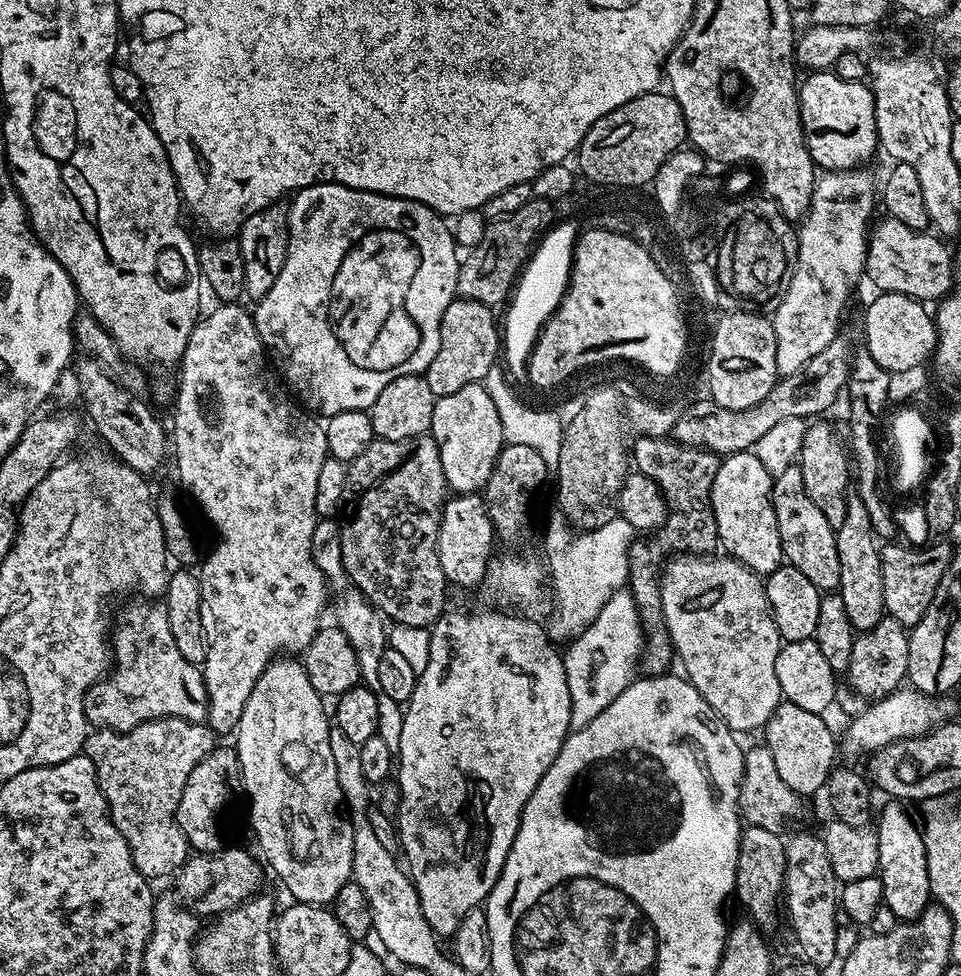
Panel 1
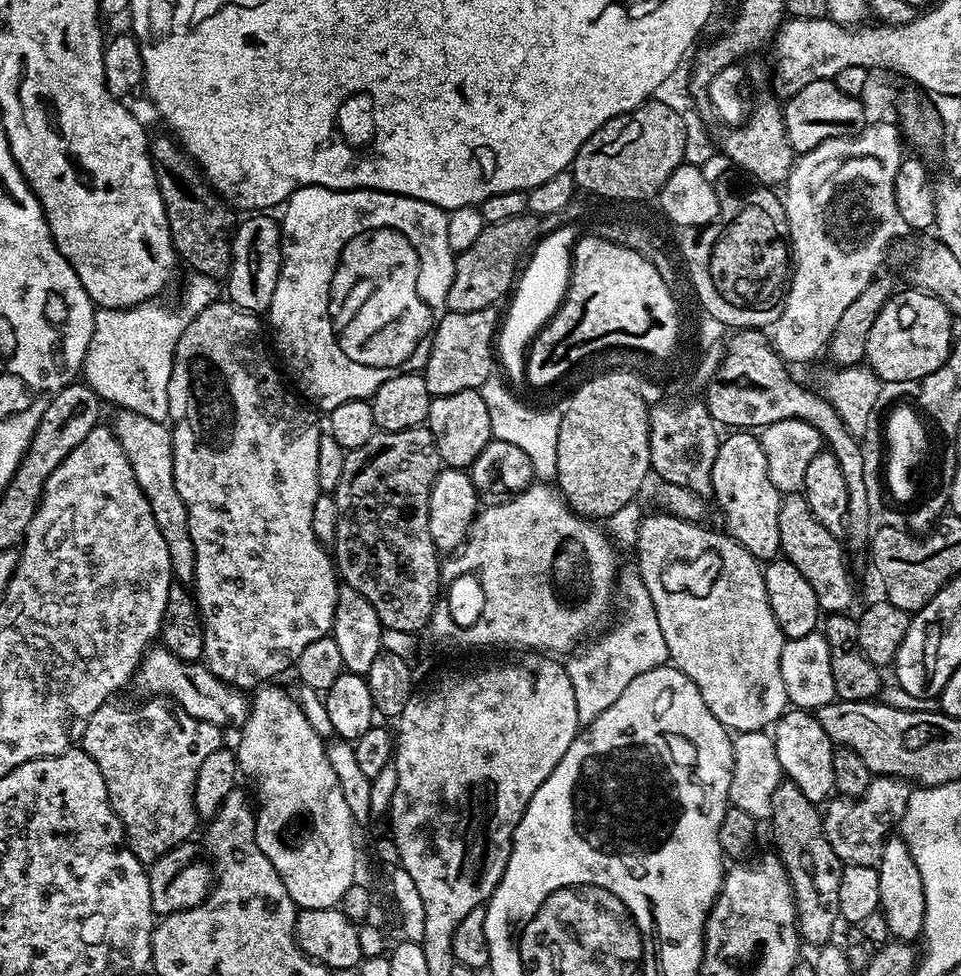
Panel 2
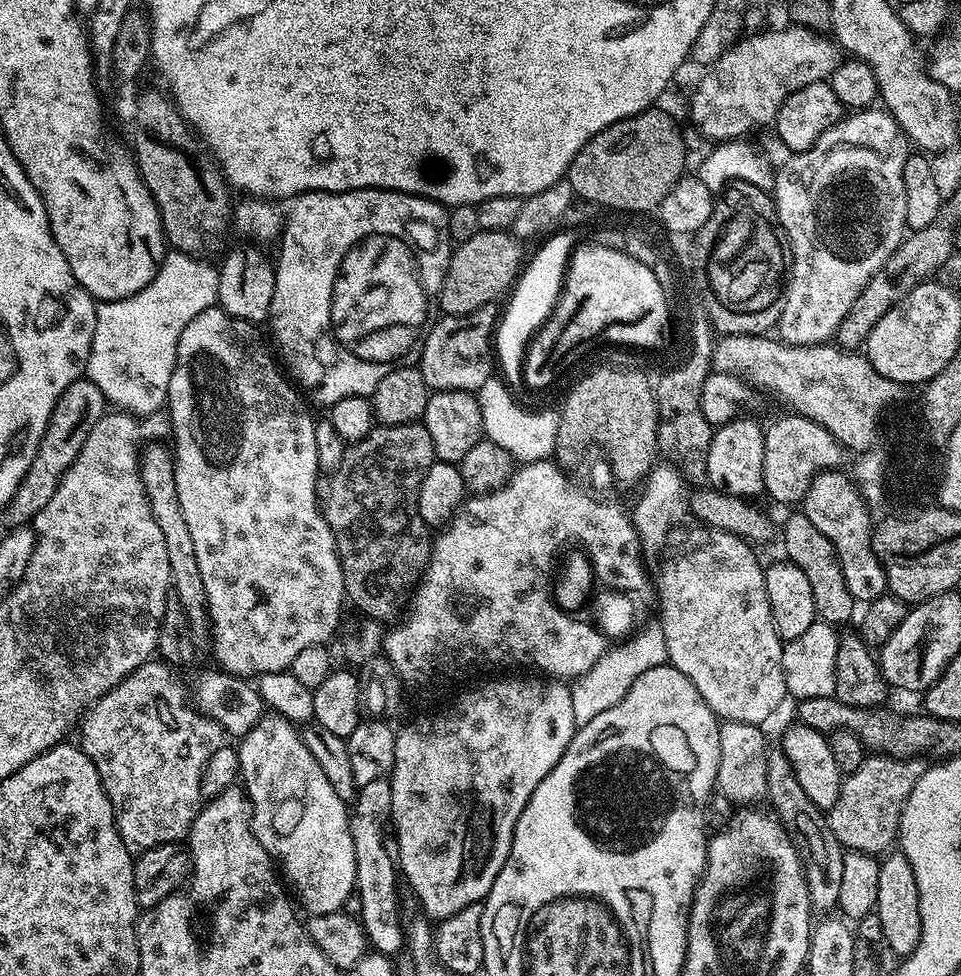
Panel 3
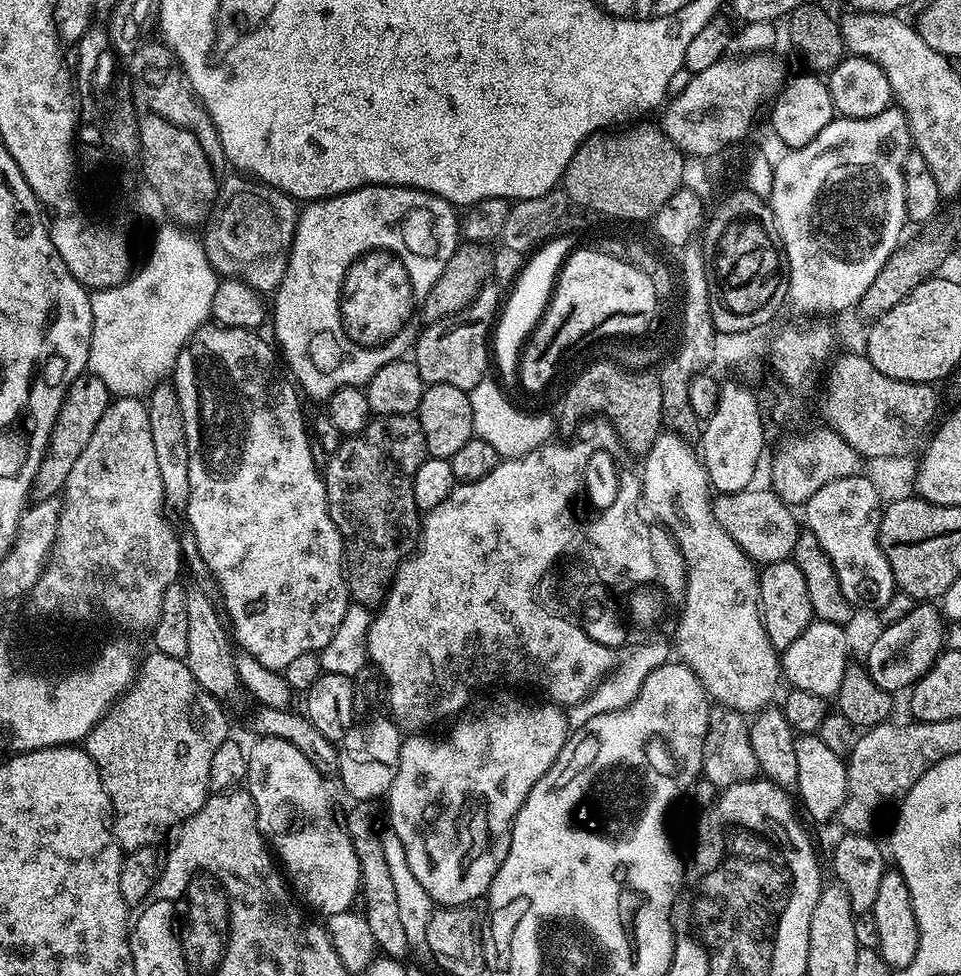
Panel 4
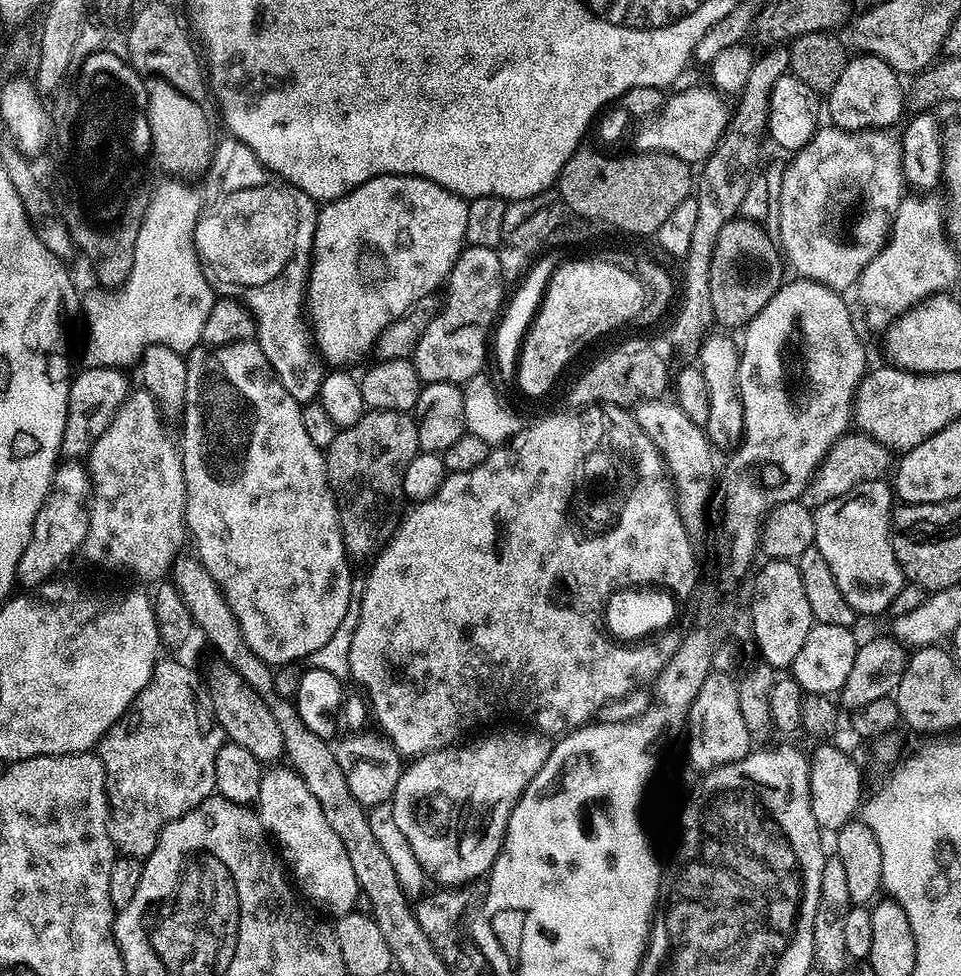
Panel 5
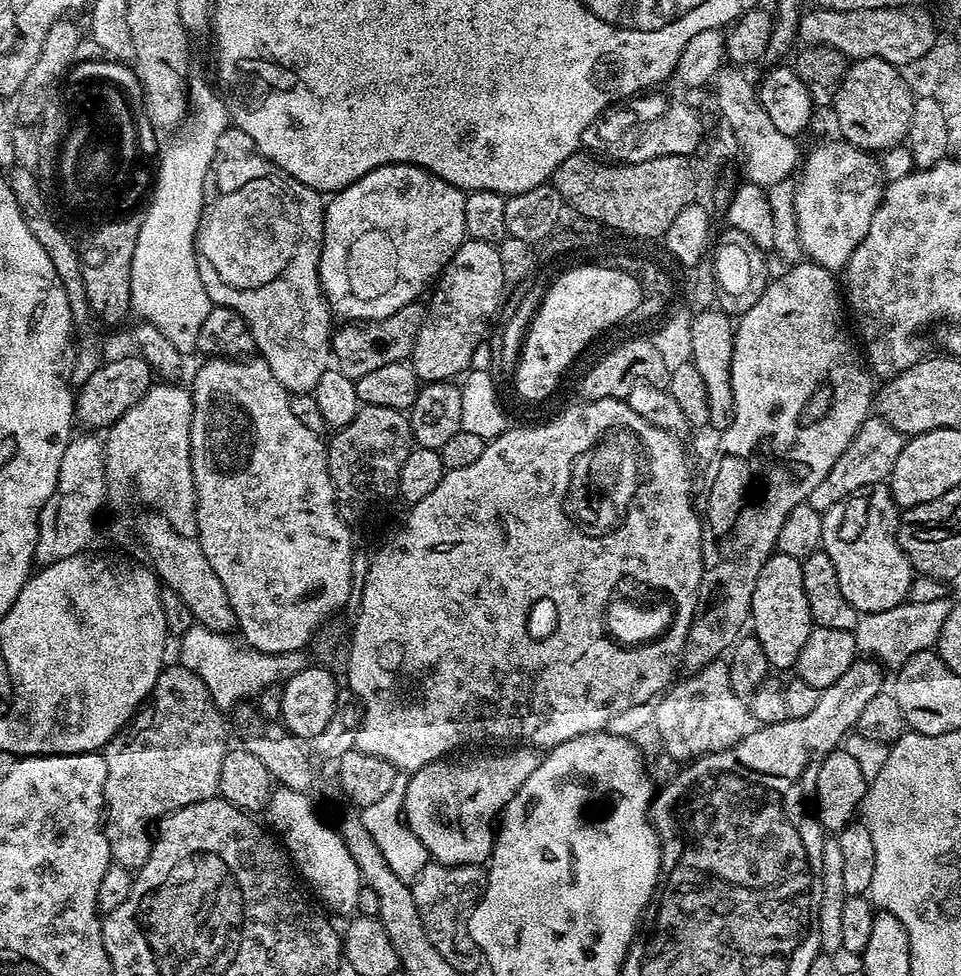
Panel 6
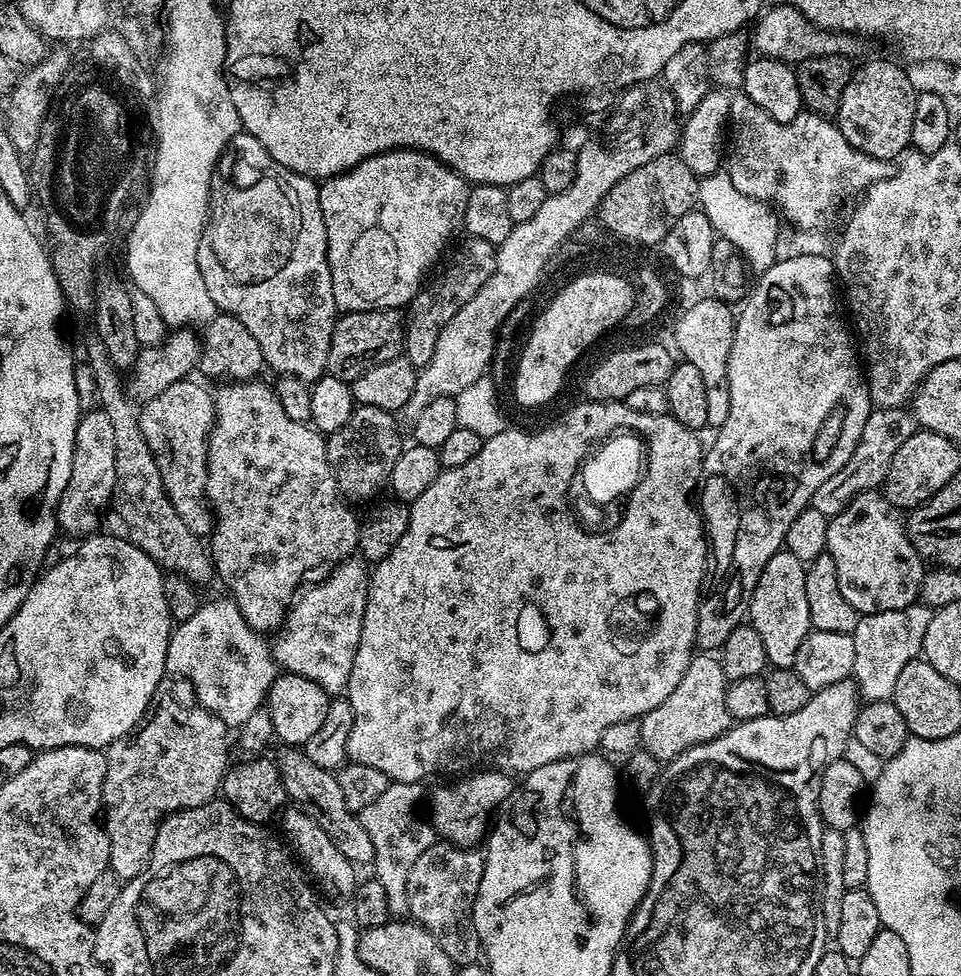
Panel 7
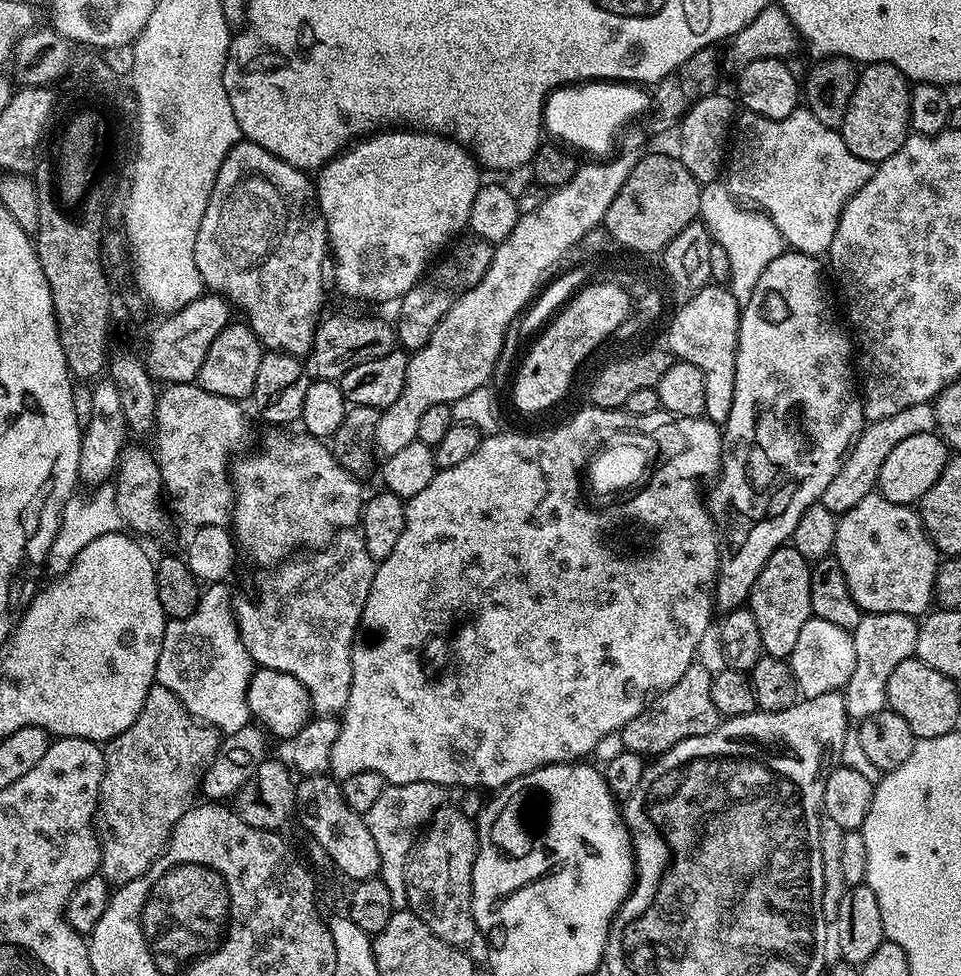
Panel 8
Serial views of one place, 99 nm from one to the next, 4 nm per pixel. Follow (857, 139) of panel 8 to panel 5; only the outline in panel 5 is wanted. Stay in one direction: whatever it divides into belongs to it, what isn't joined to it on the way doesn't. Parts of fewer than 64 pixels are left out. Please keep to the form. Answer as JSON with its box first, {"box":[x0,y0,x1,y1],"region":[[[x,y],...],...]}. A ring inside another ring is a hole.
{"box":[826,54,906,132],"region":[[[856,54],[849,59],[848,64],[838,77],[838,82],[826,94],[826,116],[833,125],[847,132],[867,132],[869,130],[888,130],[900,120],[900,115],[906,112],[906,88],[900,85],[901,77],[885,60],[871,54]]]}

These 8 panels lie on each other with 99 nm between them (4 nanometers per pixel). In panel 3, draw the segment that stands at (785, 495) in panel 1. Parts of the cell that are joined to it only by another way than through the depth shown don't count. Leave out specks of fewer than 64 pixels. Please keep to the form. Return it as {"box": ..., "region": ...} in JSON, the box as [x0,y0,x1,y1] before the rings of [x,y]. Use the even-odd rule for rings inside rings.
{"box":[783,511,858,626],"region":[[[803,511],[793,512],[796,513],[784,524],[783,555],[791,564],[798,566],[798,570],[802,570],[802,574],[806,574],[810,581],[817,617],[825,624],[841,626],[855,614],[856,608],[858,612],[858,601],[850,594],[850,590],[846,590],[846,578],[842,578],[842,566],[830,538],[826,538],[826,534],[822,534],[822,530],[818,530],[818,526],[814,526],[814,522],[810,522]]]}

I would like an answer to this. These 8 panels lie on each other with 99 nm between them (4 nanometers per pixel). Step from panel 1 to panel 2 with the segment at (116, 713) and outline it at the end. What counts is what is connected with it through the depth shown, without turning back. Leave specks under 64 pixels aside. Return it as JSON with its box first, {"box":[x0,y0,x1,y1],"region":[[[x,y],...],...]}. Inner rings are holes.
{"box":[134,646,250,726],"region":[[[152,646],[145,652],[140,667],[136,670],[134,688],[135,684],[138,691],[145,692],[145,697],[170,699],[176,707],[186,710],[186,714],[202,722],[221,726],[242,726],[248,721],[250,700],[241,689],[233,688],[219,680],[207,664],[180,660],[169,648],[163,646]]]}

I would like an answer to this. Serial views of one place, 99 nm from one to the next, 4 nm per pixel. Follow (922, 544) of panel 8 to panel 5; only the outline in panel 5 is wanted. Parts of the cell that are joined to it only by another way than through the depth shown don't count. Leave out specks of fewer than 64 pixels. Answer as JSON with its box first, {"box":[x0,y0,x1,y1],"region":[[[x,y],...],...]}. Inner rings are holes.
{"box":[814,479,906,617],"region":[[[887,479],[862,482],[814,512],[814,546],[826,558],[838,590],[861,617],[887,613],[894,594],[906,581],[894,558],[892,510],[894,492]]]}

